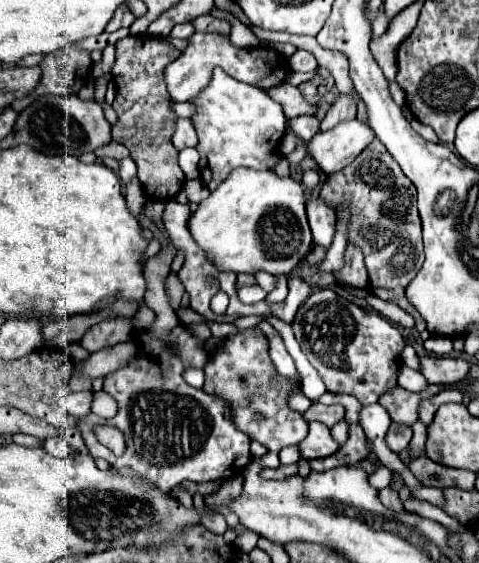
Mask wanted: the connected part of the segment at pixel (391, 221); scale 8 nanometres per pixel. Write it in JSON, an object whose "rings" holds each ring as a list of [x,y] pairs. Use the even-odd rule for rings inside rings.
{"rings":[[[376,139],[342,171],[328,175],[320,191],[322,199],[336,207],[340,201],[348,199],[352,207],[352,219],[348,227],[348,241],[358,243],[364,251],[364,263],[370,275],[370,293],[378,295],[384,301],[396,303],[406,313],[410,313],[416,321],[416,331],[424,331],[426,323],[406,303],[404,289],[414,279],[424,263],[424,249],[422,249],[422,231],[420,231],[420,217],[416,209],[416,187],[414,183],[402,173],[400,165],[388,153],[388,149]]]}

